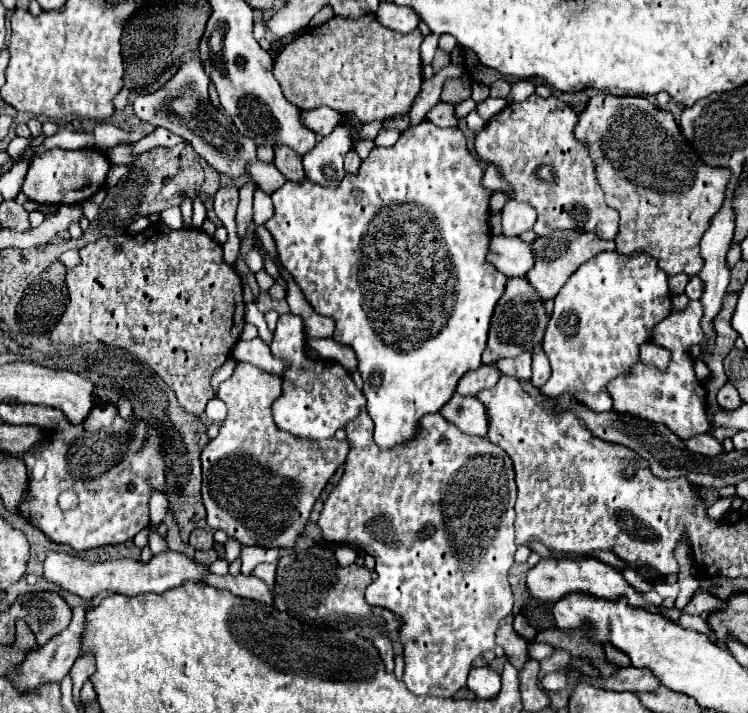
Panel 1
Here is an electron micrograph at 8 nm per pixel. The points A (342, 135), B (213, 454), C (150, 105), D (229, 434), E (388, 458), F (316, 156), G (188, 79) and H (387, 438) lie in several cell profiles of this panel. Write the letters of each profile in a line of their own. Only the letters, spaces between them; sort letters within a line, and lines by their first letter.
A F
B D
C G
E
H

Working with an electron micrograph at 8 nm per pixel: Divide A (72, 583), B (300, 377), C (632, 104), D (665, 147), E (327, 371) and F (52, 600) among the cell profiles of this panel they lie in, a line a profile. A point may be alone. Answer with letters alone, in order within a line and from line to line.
A
B E
C D
F

